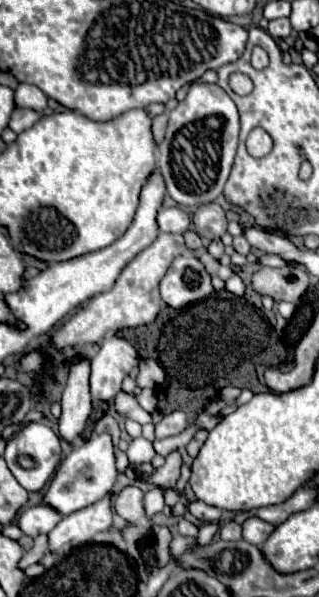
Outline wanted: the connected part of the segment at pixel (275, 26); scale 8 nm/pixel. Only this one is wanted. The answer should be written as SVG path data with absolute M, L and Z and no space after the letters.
M286 17L270 21L270 25L268 25L268 33L270 33L274 39L282 39L282 37L288 37L288 35L292 33L290 21L288 21Z

